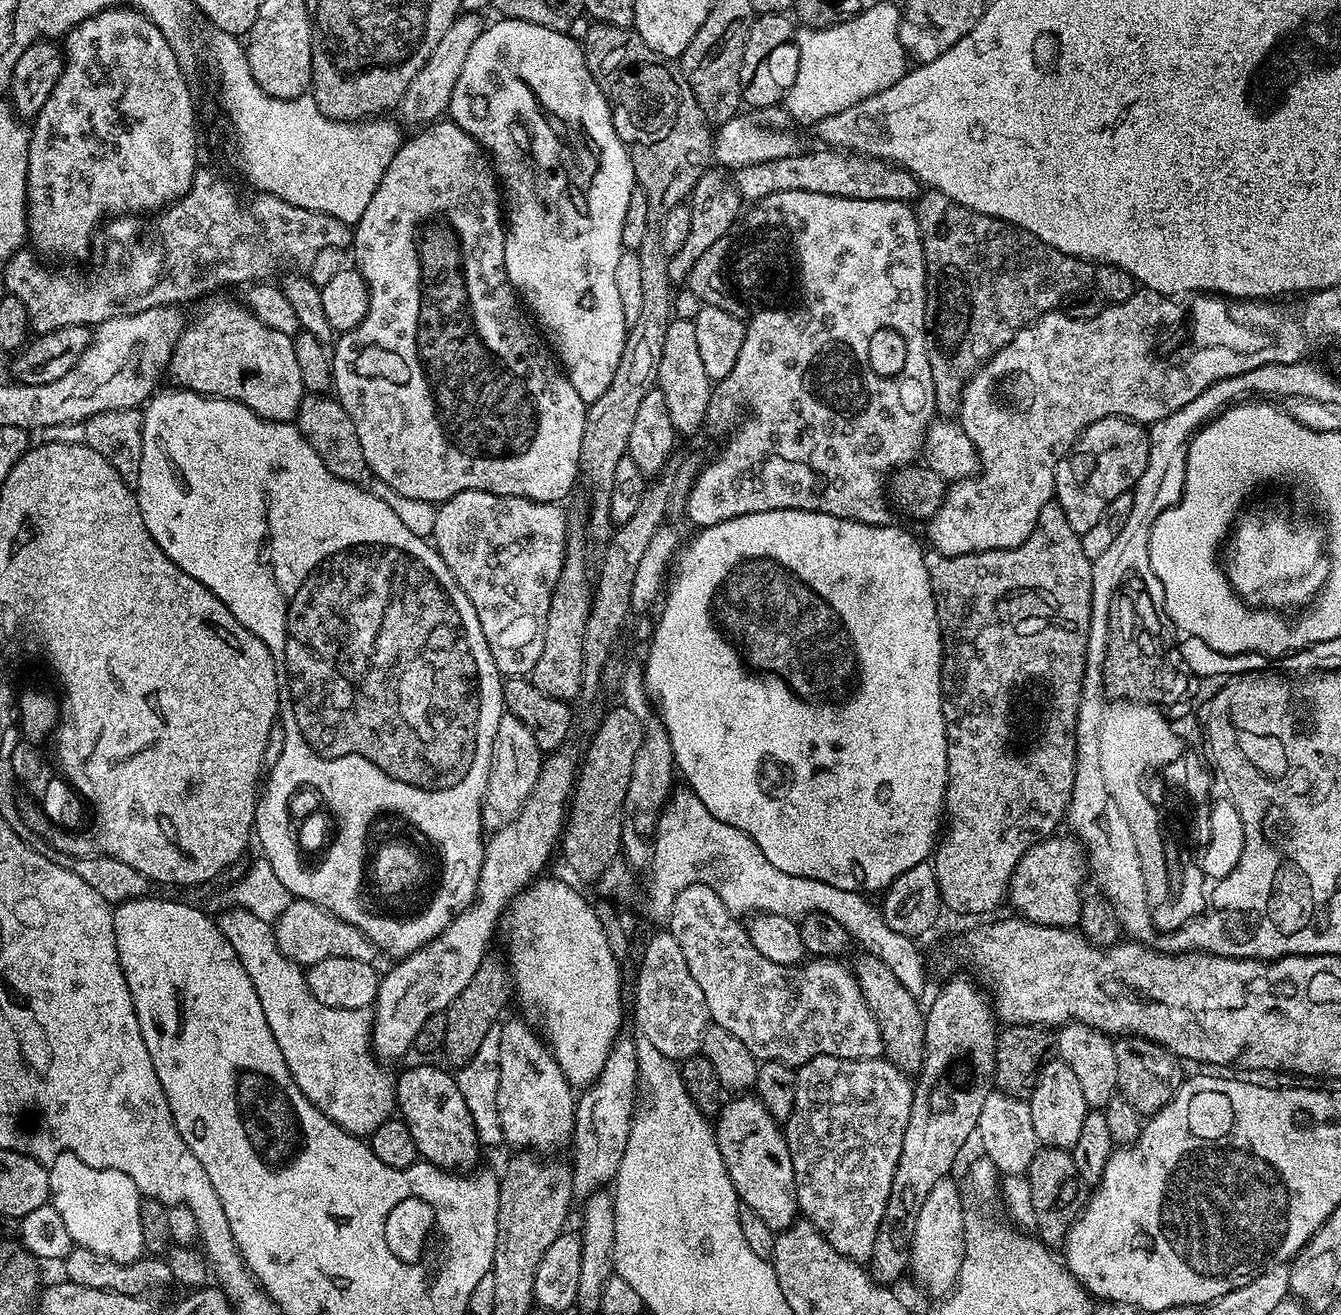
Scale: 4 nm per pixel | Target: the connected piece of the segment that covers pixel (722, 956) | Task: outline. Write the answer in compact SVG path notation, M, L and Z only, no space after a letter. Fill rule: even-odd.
M695 884L694 886L686 886L686 890L682 890L682 894L678 894L678 898L674 898L674 906L668 911L666 921L667 931L671 932L674 938L678 938L678 946L686 958L686 966L690 966L690 974L694 974L694 982L698 982L702 994L706 997L711 1023L722 1026L722 1030L730 1030L730 1034L734 1034L734 1038L739 1038L746 1046L746 1050L750 1050L750 1054L754 1054L757 1061L760 1062L777 1060L783 1064L799 1066L819 1056L837 1056L847 1060L878 1060L884 1056L882 1030L878 1028L878 1022L874 1018L866 998L862 998L860 987L851 967L843 968L840 965L841 961L836 958L812 958L799 966L770 962L770 958L762 958L762 954L758 954L758 950L754 950L748 937L747 927L743 923L739 924L732 916L735 916L733 909L724 905L722 898L718 898L718 894L710 885Z

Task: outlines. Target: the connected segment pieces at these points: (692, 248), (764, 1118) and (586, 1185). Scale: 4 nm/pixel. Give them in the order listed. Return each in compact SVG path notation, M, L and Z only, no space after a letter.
M712 166L702 174L702 178L698 178L690 197L690 234L686 237L682 250L668 258L673 285L683 285L690 270L694 270L694 262L698 262L698 258L702 258L702 254L706 254L706 250L710 250L714 242L718 242L733 231L732 223L740 216L740 204L742 205L742 197L736 189L735 179L727 171Z
M736 1094L723 1101L722 1107L714 1120L714 1131L718 1150L722 1154L722 1162L726 1162L726 1170L730 1174L730 1182L734 1186L741 1204L750 1206L754 1214L762 1217L762 1222L770 1226L774 1233L781 1233L798 1218L800 1203L796 1193L794 1178L794 1162L790 1158L790 1146L785 1129L768 1113L766 1106L752 1094Z
M624 1034L613 1042L598 1078L581 1091L584 1093L579 1093L576 1102L570 1163L573 1167L572 1195L577 1201L587 1200L615 1181L618 1166L622 1166L622 1154L626 1154L626 1142L630 1138L634 1113L638 1108L636 1088L639 1084L636 1042L631 1035L628 1037Z

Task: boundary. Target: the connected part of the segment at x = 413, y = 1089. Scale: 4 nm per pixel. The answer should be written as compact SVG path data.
M416 1064L401 1076L397 1075L398 1116L410 1130L417 1153L427 1163L445 1170L472 1170L477 1167L476 1159L480 1156L482 1145L474 1130L474 1118L470 1118L470 1110L462 1098L462 1090L458 1090L455 1075L448 1072L432 1064Z

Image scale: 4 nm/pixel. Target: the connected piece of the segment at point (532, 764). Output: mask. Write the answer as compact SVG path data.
M505 711L504 717L498 722L498 734L494 734L490 778L482 802L482 822L489 833L514 822L526 798L530 798L530 790L534 790L534 782L538 782L543 764L544 756L538 742L534 742L534 734L530 734L526 722L519 720L514 713Z

